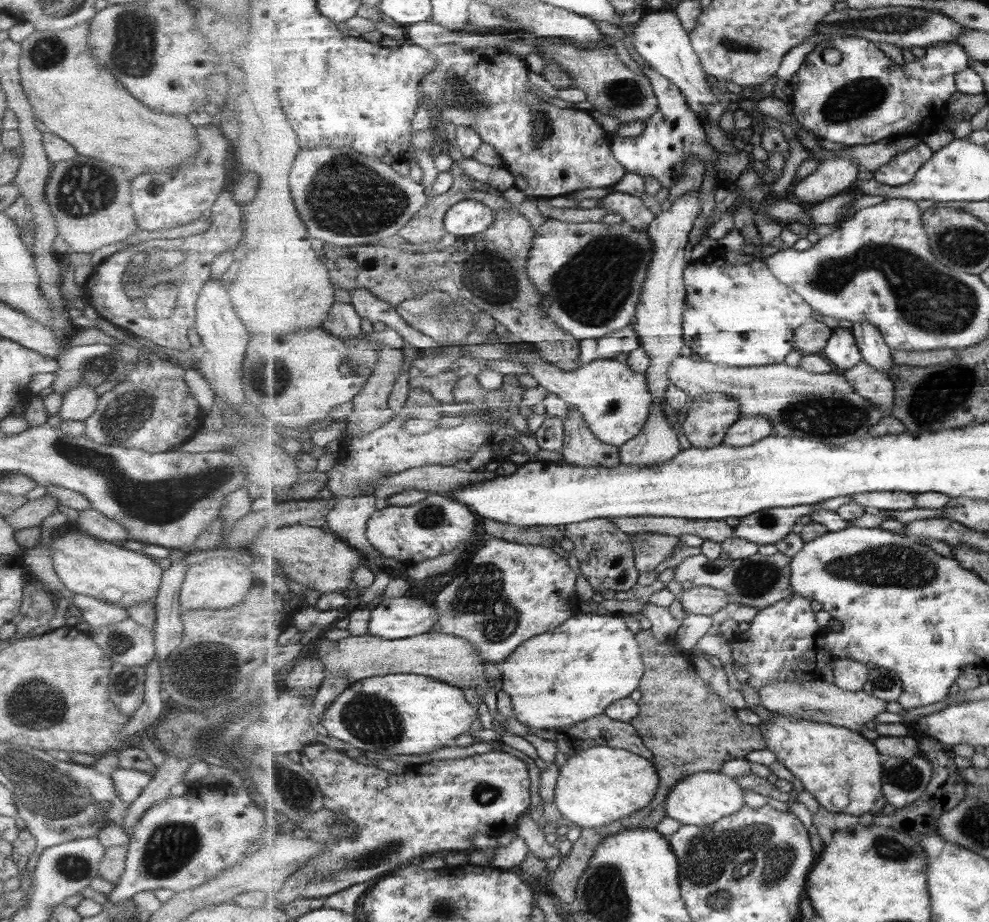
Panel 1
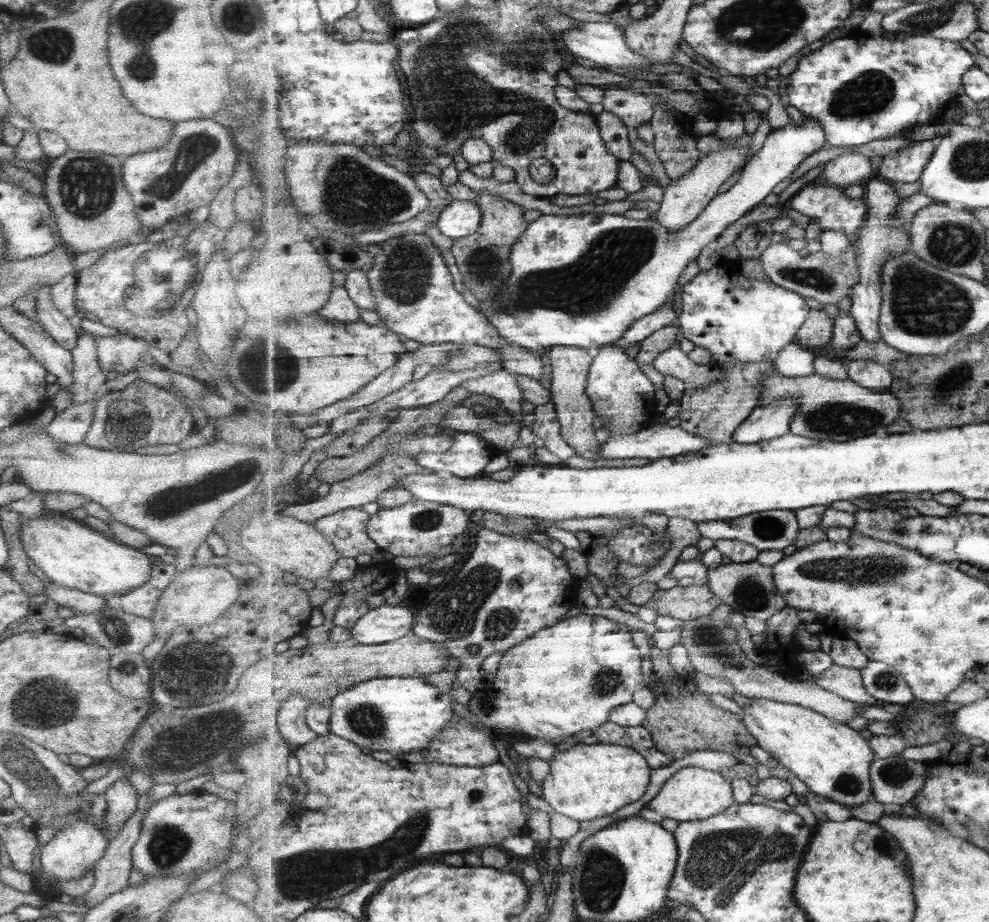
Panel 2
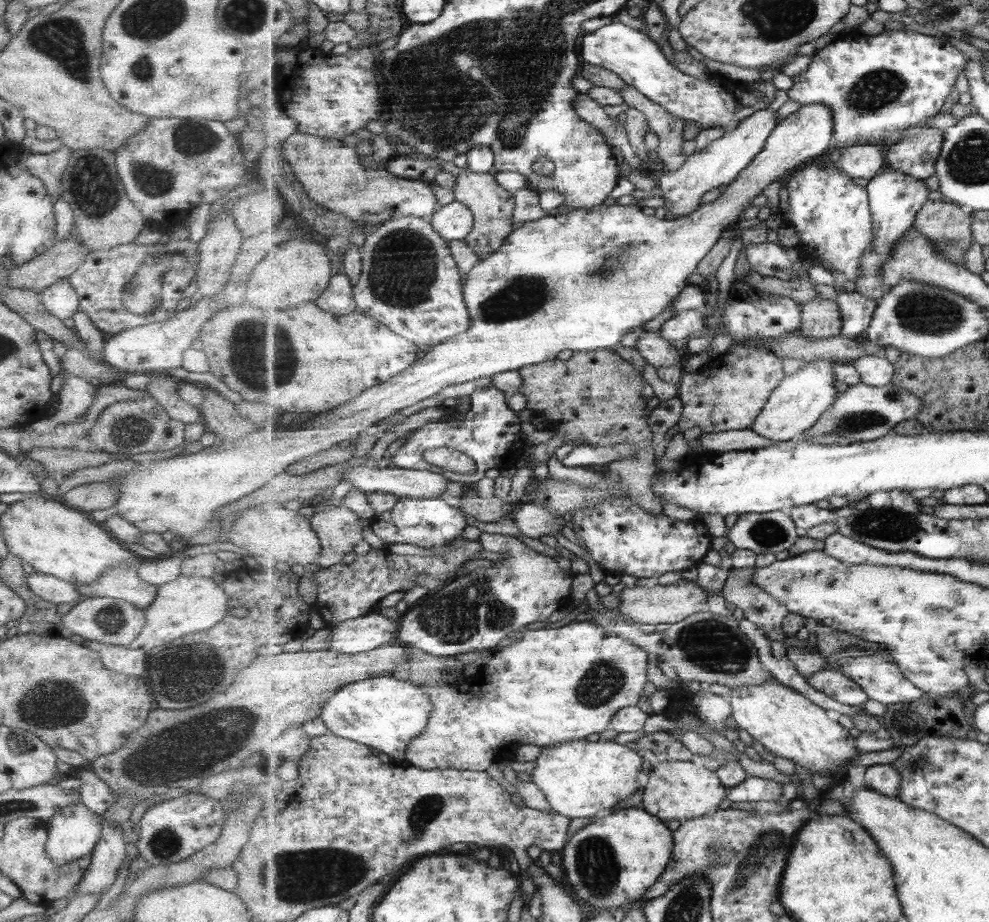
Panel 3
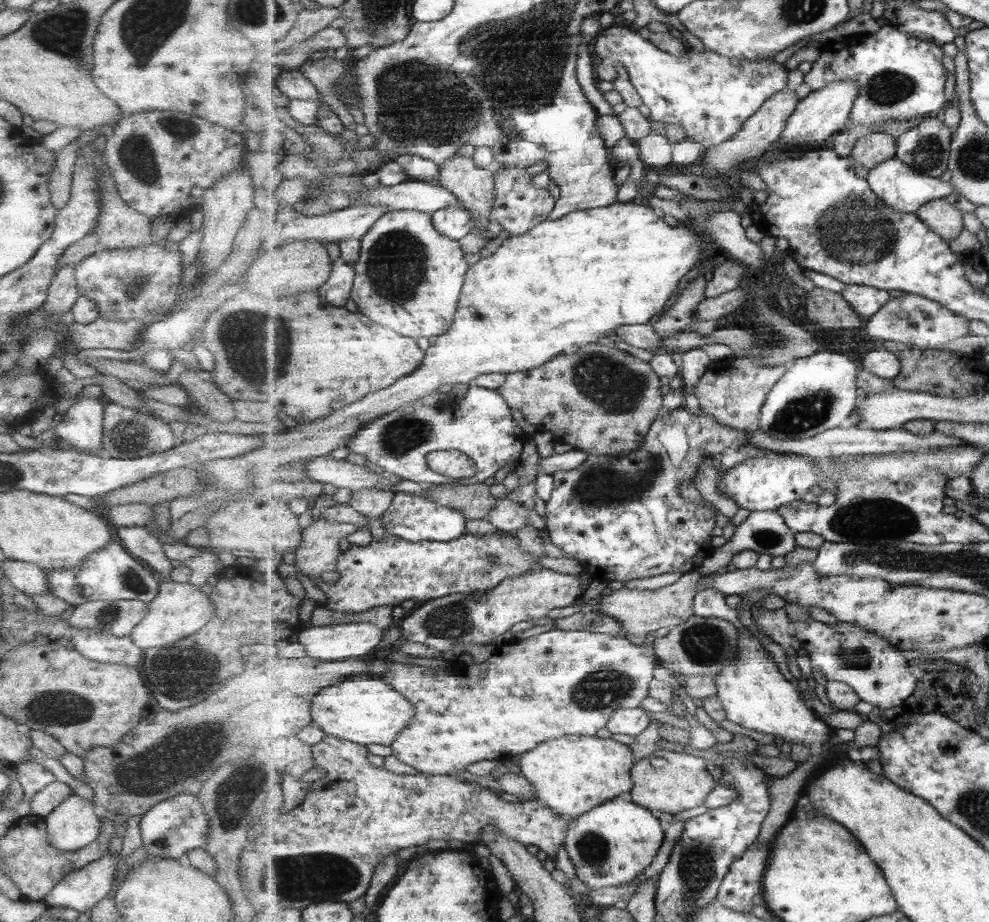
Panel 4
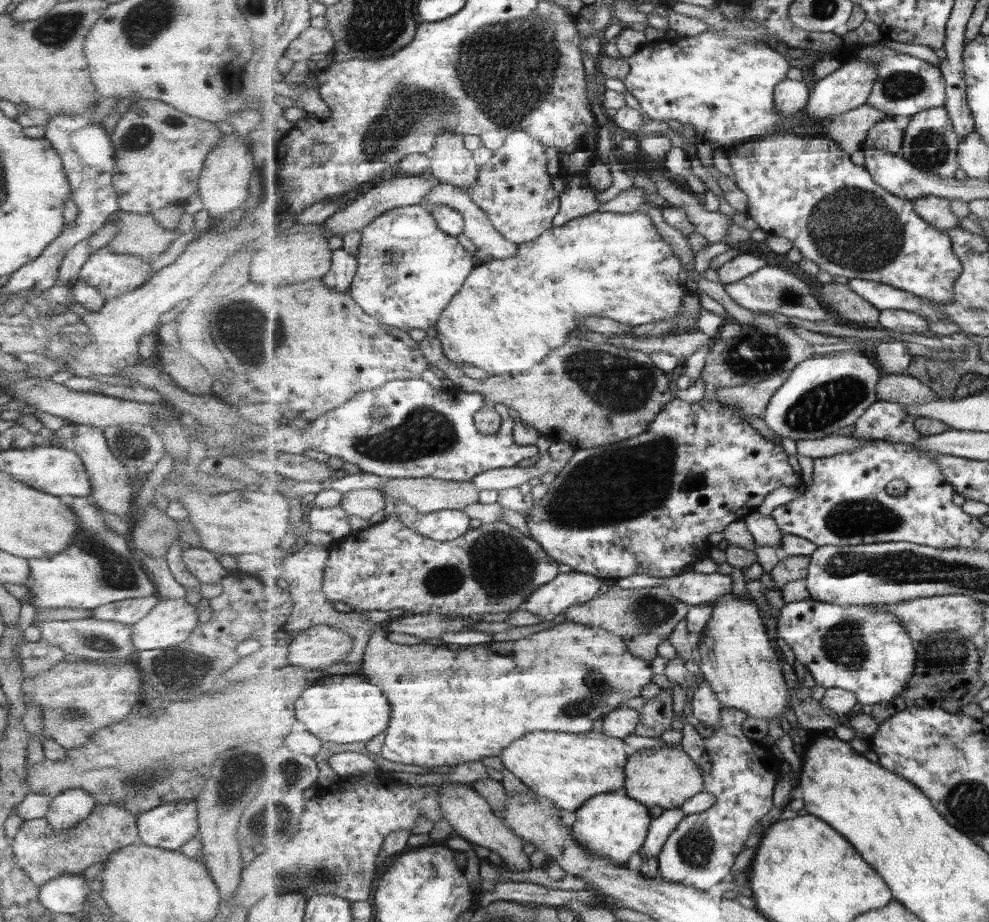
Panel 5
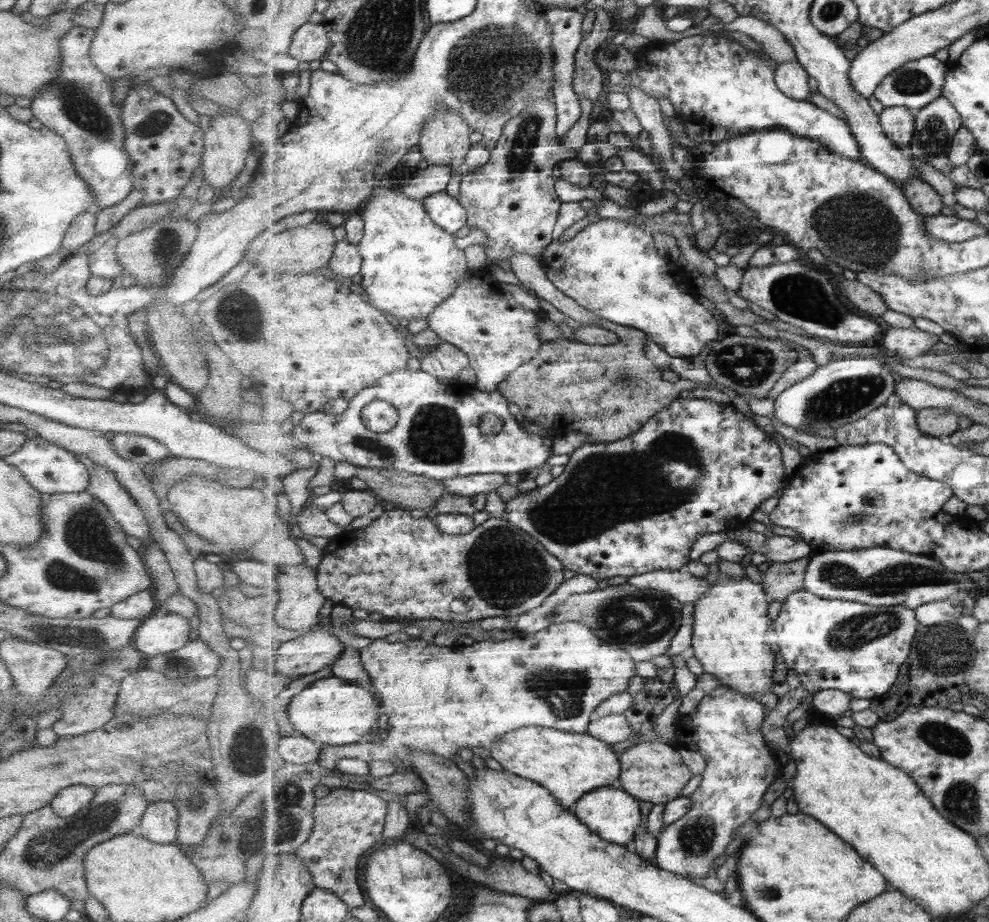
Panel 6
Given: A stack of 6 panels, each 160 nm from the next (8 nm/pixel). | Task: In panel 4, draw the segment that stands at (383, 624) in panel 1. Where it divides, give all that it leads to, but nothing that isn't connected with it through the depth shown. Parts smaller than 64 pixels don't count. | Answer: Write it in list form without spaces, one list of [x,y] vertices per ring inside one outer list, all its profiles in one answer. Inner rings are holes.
[[[373,623],[305,627],[296,639],[307,647],[309,656],[326,661],[344,661],[375,652],[383,640],[384,629]]]

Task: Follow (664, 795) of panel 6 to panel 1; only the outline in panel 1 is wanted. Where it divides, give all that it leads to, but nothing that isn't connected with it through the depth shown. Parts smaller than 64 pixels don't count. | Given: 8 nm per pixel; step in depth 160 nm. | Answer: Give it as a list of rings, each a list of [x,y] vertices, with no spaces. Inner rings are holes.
[[[699,772],[683,778],[667,796],[667,817],[682,825],[705,826],[719,823],[727,816],[742,812],[747,807],[746,792],[739,782],[731,776],[715,772]]]

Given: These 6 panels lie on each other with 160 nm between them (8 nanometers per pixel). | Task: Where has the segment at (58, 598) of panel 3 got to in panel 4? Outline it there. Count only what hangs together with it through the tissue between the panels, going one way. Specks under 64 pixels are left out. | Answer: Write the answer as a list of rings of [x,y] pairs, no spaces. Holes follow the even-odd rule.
[[[1,560],[3,577],[12,588],[29,596],[43,596],[49,593],[47,588],[46,572],[38,566],[19,561]]]

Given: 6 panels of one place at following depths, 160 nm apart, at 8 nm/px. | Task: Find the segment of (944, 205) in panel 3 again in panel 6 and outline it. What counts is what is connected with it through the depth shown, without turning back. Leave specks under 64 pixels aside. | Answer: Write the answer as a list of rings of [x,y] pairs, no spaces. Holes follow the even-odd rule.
[[[919,176],[918,178],[912,178],[901,185],[901,188],[919,214],[923,216],[937,216],[941,214],[944,204],[942,196],[937,192],[936,188],[933,188],[923,178]]]

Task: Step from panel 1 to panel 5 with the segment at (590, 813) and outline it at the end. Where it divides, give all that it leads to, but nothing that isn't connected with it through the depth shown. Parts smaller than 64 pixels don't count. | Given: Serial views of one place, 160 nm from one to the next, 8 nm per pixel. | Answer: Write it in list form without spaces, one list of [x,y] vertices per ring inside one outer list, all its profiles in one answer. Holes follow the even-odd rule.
[[[595,730],[583,734],[537,731],[505,748],[500,758],[529,790],[547,796],[559,809],[576,814],[593,796],[624,791],[626,764],[635,751],[622,738]]]

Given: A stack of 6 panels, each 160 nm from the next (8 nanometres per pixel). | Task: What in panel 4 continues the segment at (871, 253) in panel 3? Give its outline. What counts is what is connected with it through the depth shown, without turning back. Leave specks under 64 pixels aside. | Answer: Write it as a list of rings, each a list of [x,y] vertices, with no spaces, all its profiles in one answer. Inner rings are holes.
[[[899,159],[882,162],[869,171],[867,180],[871,190],[887,206],[897,212],[910,212],[911,214],[916,214],[924,204],[930,203],[932,200],[943,199],[948,194],[956,192],[954,185],[950,181],[944,182],[939,177],[922,173]]]

